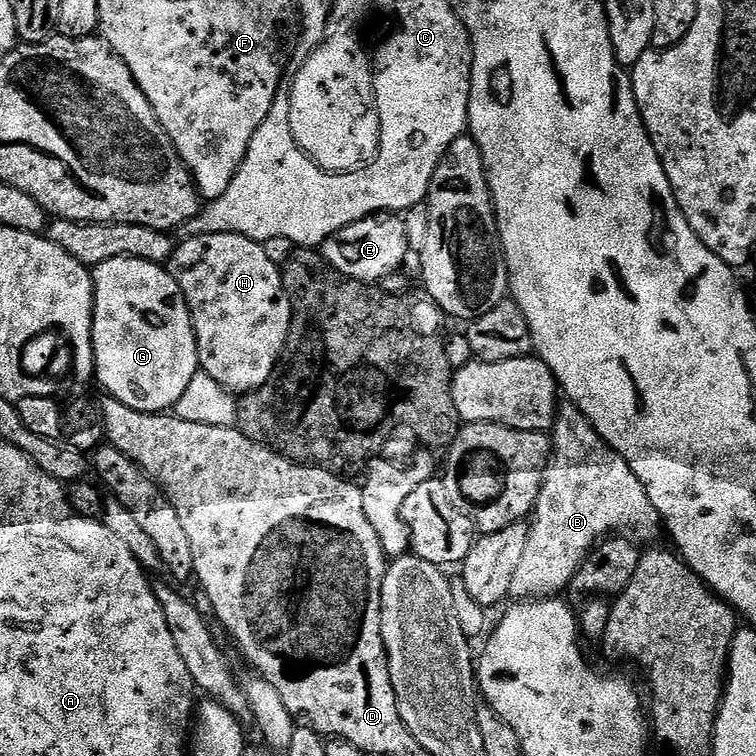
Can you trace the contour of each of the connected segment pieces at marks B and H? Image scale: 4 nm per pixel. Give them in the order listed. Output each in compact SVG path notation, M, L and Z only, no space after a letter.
M564 402L559 405L550 439L552 456L548 459L548 469L544 472L544 481L527 525L526 550L522 553L518 570L514 570L508 591L509 597L516 602L529 598L559 597L560 591L571 585L574 574L588 553L601 540L613 534L627 534L633 541L641 542L652 540L662 532L660 516L650 498L646 498L646 490L642 482L638 482L634 470L630 470L628 463L597 434L592 423L573 404Z
M219 232L188 236L172 250L170 271L180 283L192 315L201 369L233 394L252 392L272 377L273 370L284 354L292 325L292 303L284 289L281 265L275 264L264 248L267 247L259 240L251 240L233 232Z

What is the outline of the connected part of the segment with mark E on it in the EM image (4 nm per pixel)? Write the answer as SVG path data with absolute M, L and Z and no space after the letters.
M377 212L358 222L350 222L350 226L330 234L324 240L322 255L324 262L335 272L340 272L351 280L361 280L364 284L379 285L387 281L388 277L397 275L404 259L410 256L404 221L399 215Z

